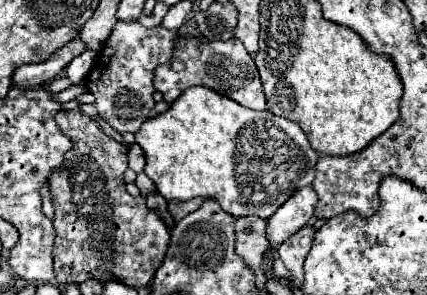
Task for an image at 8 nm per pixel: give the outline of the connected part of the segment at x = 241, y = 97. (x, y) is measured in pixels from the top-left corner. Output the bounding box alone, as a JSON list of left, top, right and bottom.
[153,38,267,110]

